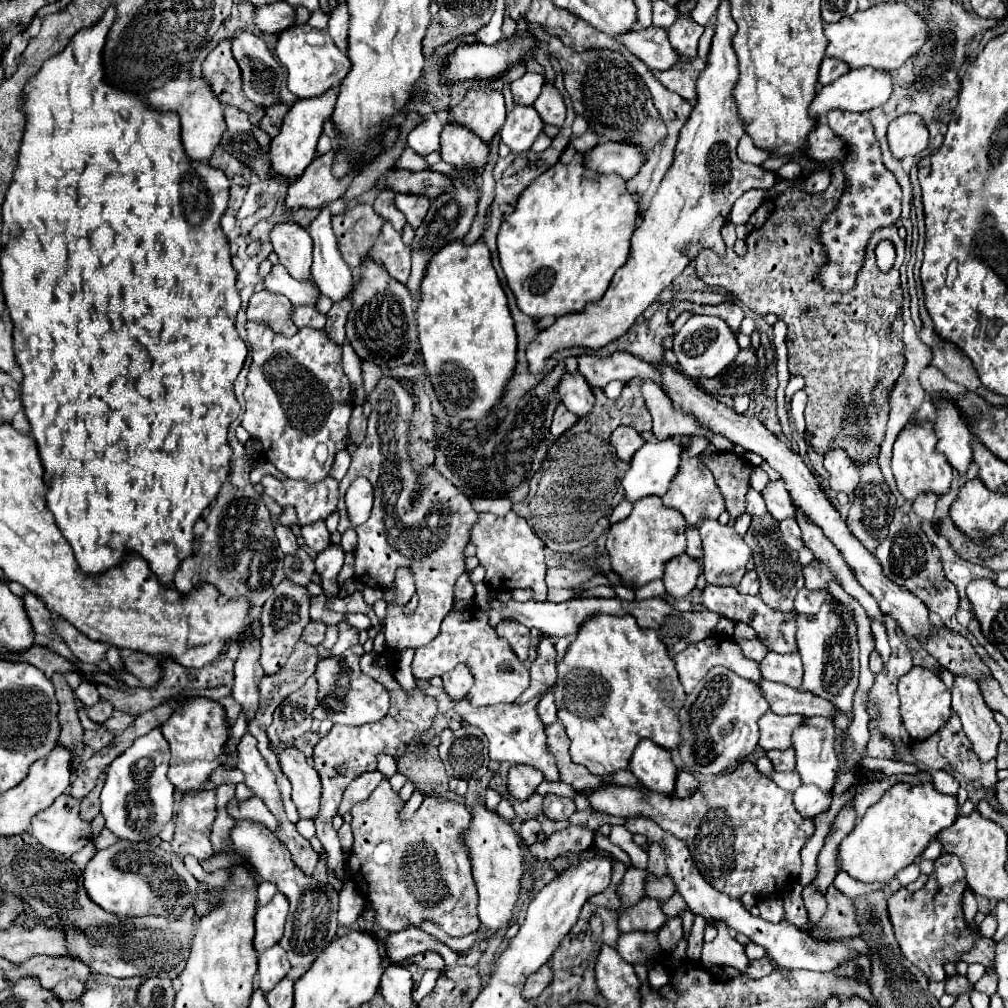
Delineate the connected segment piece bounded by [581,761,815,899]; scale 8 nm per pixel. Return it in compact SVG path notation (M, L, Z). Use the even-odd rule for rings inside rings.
M743 761L741 765L737 765L735 771L723 773L711 783L701 783L701 787L687 799L679 799L679 797L671 799L659 793L647 793L647 791L643 793L637 787L619 787L619 785L601 785L599 789L581 791L581 793L587 795L589 805L595 811L625 817L625 819L635 819L635 817L653 819L665 831L683 839L691 851L691 857L697 869L707 879L707 883L735 899L739 899L743 893L751 893L755 897L779 895L783 893L783 889L787 889L787 885L797 883L801 873L799 853L815 831L813 819L797 813L793 805L793 793L781 789L771 779L761 775L755 763L751 761Z

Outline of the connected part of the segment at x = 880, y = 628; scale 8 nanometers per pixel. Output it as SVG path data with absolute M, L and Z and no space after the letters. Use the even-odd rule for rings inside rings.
M871 620L871 631L875 638L875 649L877 649L885 663L891 655L886 628L884 624L876 620Z

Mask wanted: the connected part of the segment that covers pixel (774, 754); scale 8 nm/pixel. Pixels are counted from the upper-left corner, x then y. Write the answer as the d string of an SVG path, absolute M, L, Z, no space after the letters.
M793 749L767 751L767 757L771 759L775 771L793 771L795 769L795 751Z

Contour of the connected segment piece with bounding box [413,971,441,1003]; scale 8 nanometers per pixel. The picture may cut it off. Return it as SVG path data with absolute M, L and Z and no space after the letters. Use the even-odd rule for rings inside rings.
M425 971L419 987L413 991L413 1001L415 1001L415 1003L419 1003L419 1001L435 987L435 981L437 981L439 973L441 973L441 971Z

